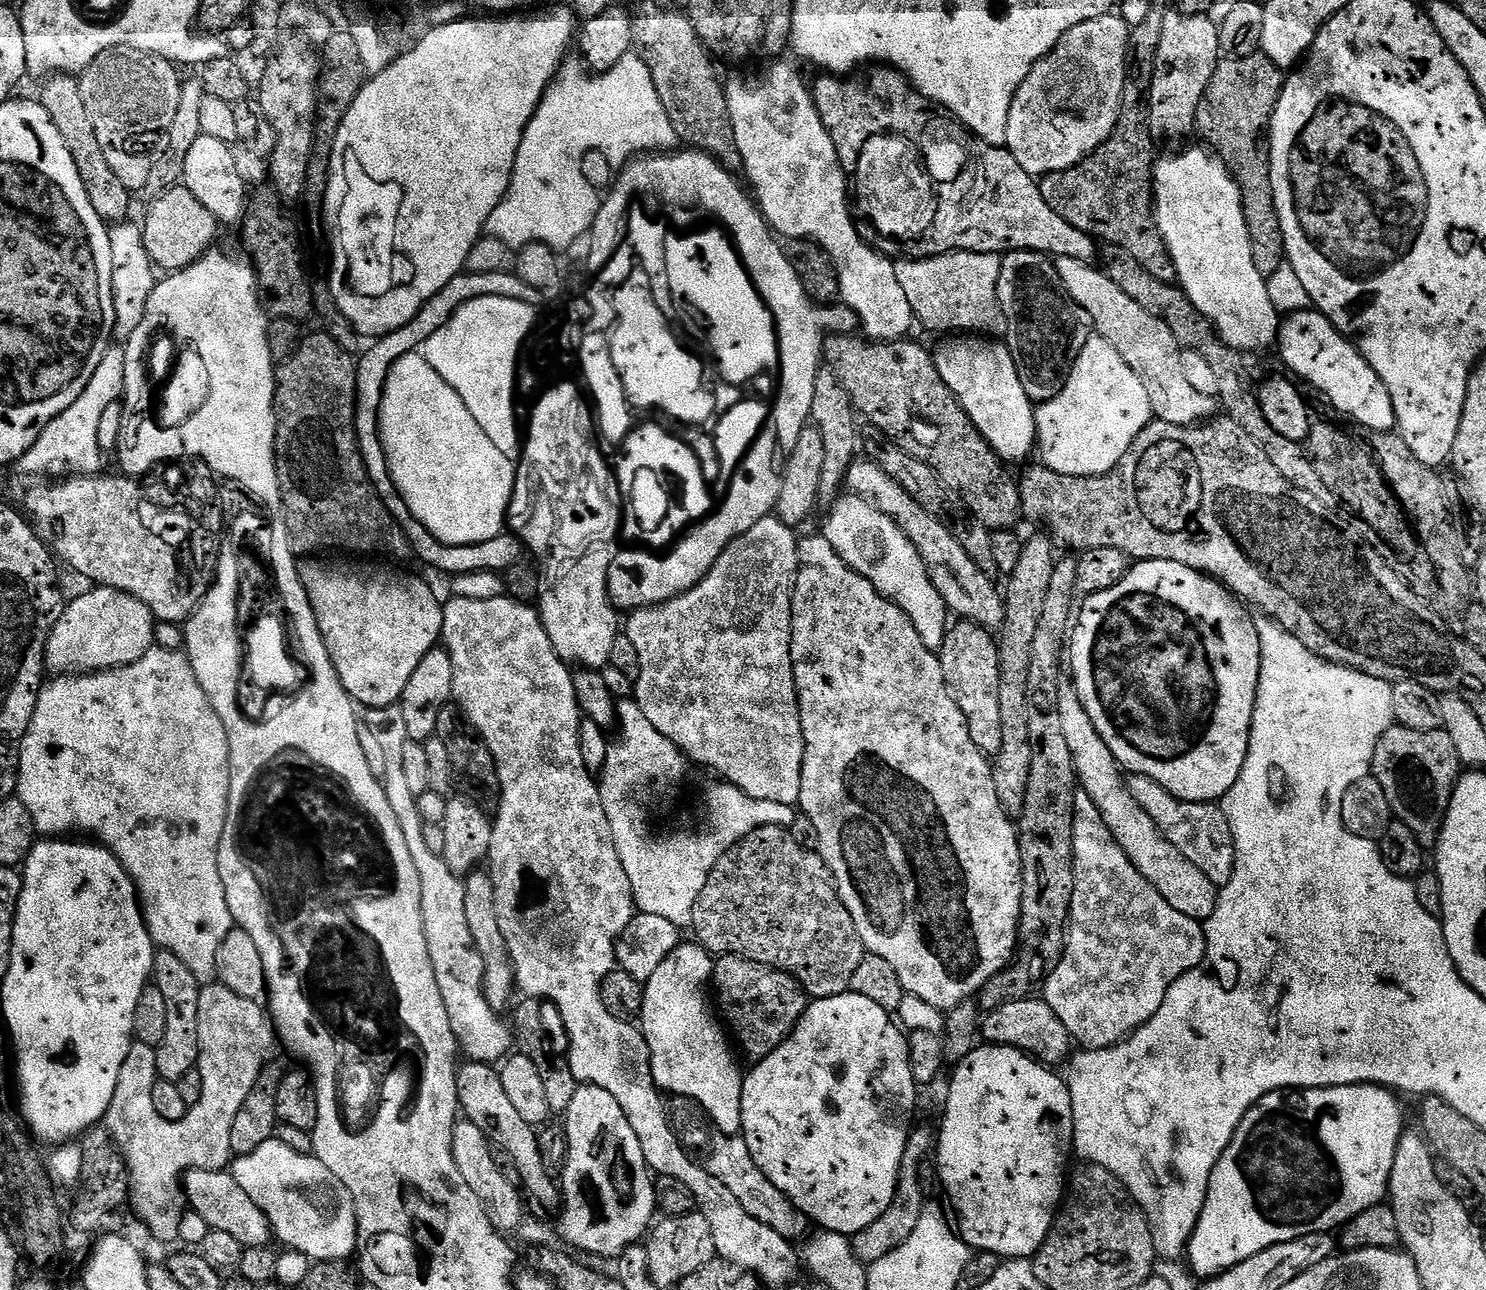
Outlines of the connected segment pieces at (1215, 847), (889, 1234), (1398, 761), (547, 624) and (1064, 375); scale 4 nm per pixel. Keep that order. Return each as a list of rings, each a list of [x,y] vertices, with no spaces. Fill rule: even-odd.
[[[1129,775],[1126,780],[1130,794],[1134,796],[1134,802],[1154,818],[1154,826],[1162,830],[1162,834],[1184,857],[1190,858],[1210,882],[1223,886],[1230,882],[1234,874],[1234,862],[1236,851],[1234,850],[1234,838],[1230,830],[1230,822],[1226,822],[1226,814],[1219,803],[1203,804],[1202,802],[1186,802],[1176,796],[1171,796],[1158,782],[1154,782],[1145,776]]]
[[[913,1127],[908,1133],[906,1150],[902,1154],[902,1166],[900,1167],[900,1181],[896,1184],[896,1193],[882,1218],[878,1222],[870,1222],[866,1230],[862,1230],[856,1236],[851,1237],[854,1254],[865,1266],[878,1262],[878,1258],[886,1258],[890,1250],[898,1250],[910,1234],[914,1234],[914,1226],[918,1226],[918,1218],[922,1214],[926,1203],[925,1193],[922,1191],[920,1182],[920,1167],[931,1157],[934,1152],[934,1132],[928,1128]],[[921,1192],[921,1193],[920,1193]]]
[[[1443,727],[1438,730],[1388,728],[1374,750],[1370,774],[1378,786],[1382,786],[1382,794],[1386,794],[1386,802],[1390,802],[1393,817],[1410,826],[1421,844],[1435,845],[1452,792],[1462,775],[1458,749],[1450,734],[1446,734]]]
[[[608,546],[589,547],[539,601],[540,621],[546,634],[556,653],[569,665],[593,670],[609,667],[610,650],[614,650],[616,637],[622,632],[622,620],[616,617],[618,609],[608,593],[613,553]]]
[[[1009,252],[1001,259],[996,287],[1008,323],[1006,343],[1012,351],[1022,390],[1039,406],[1053,400],[1066,386],[1082,346],[1094,329],[1086,310],[1068,297],[1056,278],[1053,257],[1043,252]]]

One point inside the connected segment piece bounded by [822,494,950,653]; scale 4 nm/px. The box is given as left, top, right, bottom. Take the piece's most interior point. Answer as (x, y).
(873, 545)

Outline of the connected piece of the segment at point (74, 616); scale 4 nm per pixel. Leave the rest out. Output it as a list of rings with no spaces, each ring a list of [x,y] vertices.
[[[103,586],[89,587],[89,592],[81,594],[77,600],[69,599],[58,622],[52,627],[52,633],[44,647],[44,663],[52,674],[87,674],[102,672],[109,668],[121,668],[138,662],[156,644],[156,625],[158,623],[150,609],[138,598],[128,592],[119,592],[116,588]]]

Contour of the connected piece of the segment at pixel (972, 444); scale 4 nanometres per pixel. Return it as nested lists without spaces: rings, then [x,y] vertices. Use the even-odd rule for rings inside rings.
[[[856,334],[836,335],[840,336],[832,336],[829,340],[827,337],[823,341],[822,360],[845,388],[855,411],[861,417],[864,415],[871,427],[886,433],[896,447],[904,448],[914,458],[926,462],[926,466],[930,466],[930,470],[934,470],[934,474],[942,478],[942,482],[951,492],[958,494],[970,514],[975,520],[982,522],[982,526],[986,526],[989,532],[999,534],[1014,527],[1016,523],[1021,523],[1019,483],[1004,469],[1007,468],[1005,461],[996,455],[986,438],[982,438],[980,431],[972,425],[972,419],[966,414],[950,386],[942,382],[942,374],[938,374],[936,363],[932,361],[932,352],[915,344],[912,338],[873,342],[859,335],[852,336]]]

